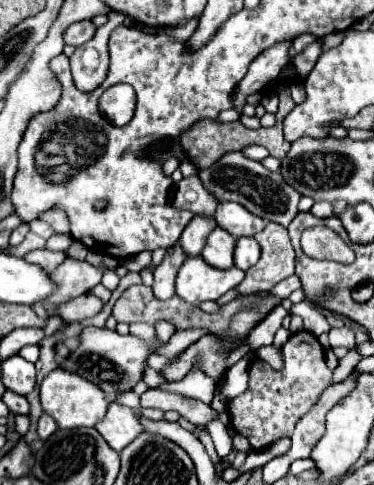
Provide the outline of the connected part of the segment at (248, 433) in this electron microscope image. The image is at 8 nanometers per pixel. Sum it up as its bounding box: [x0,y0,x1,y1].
[229,331,331,451]

